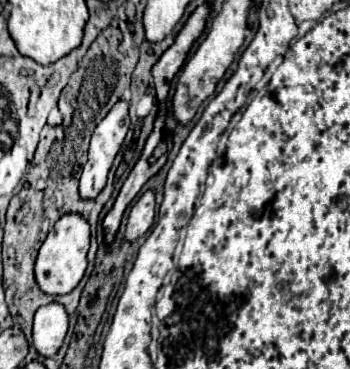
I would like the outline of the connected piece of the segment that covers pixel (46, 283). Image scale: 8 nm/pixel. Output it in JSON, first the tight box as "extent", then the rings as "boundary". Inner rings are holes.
{"extent":[36,213,90,295],"boundary":[[[66,213],[62,215],[56,225],[50,229],[46,241],[42,243],[36,259],[36,281],[40,289],[48,295],[64,295],[70,293],[84,277],[86,265],[88,265],[88,249],[90,249],[90,225],[88,221],[78,213]]]}

